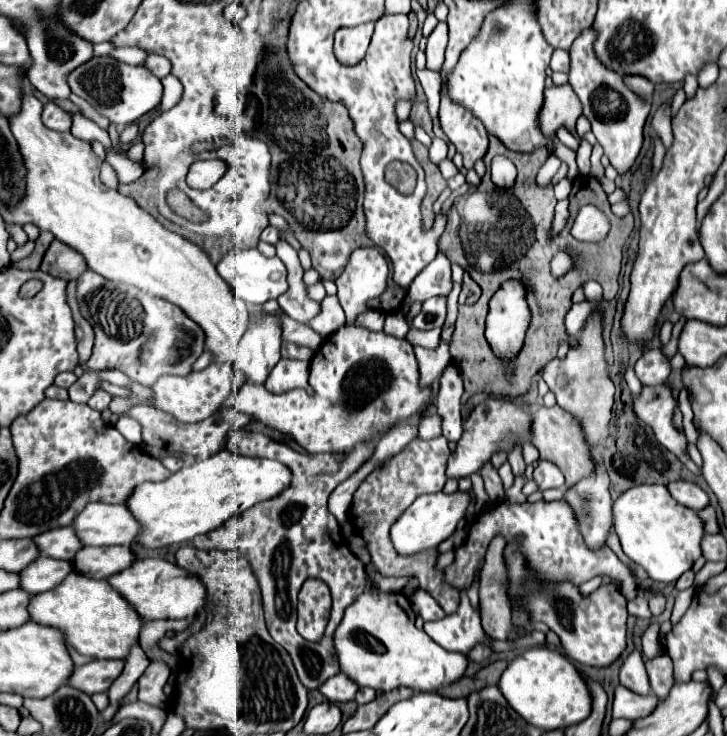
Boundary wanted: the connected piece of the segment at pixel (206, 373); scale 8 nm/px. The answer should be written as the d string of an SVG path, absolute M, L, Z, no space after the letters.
M212 363L210 367L196 371L186 377L176 377L176 375L164 375L156 381L152 387L154 391L154 407L174 415L178 421L184 423L196 423L220 409L220 405L232 395L232 385L230 385L230 375L232 375L232 363Z

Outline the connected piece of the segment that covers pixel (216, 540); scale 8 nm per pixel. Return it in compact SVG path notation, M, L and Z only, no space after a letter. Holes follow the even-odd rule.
M232 431L228 439L228 449L240 455L268 457L286 463L294 473L292 487L288 487L270 501L258 503L244 515L230 519L216 531L198 535L192 545L196 545L198 549L232 549L250 561L262 589L266 627L272 639L290 653L304 687L318 689L320 683L326 683L330 677L340 673L340 665L336 663L336 651L332 647L332 635L340 625L346 607L350 607L364 591L370 591L370 581L364 565L352 555L346 543L340 543L344 539L340 535L340 527L334 515L326 507L326 501L336 485L348 479L372 455L374 445L362 443L350 455L302 455L284 443L272 441L262 433ZM308 577L322 579L330 587L334 603L334 613L330 617L324 637L318 643L304 641L296 631L298 593Z

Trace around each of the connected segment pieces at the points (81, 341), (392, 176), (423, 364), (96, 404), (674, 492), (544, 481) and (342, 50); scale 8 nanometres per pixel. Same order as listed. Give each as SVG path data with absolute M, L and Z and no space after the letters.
M70 301L72 313L74 313L74 321L76 321L76 335L78 335L78 355L80 355L80 363L86 365L90 355L92 355L92 341L94 341L94 331L92 331L92 323L86 321L80 315L80 307L76 301Z
M394 163L386 171L386 181L400 193L412 193L416 187L416 171L408 163Z
M442 343L436 349L416 347L414 353L416 353L416 359L420 363L420 383L422 385L434 383L452 361L450 351L448 351L448 343Z
M98 389L92 397L90 397L90 401L88 401L88 405L92 407L92 409L96 409L96 411L104 411L104 409L108 409L108 405L110 405L110 401L112 401L112 397L110 397L110 393L106 393L106 391L102 391L102 389Z
M674 481L668 485L668 491L678 503L682 503L694 511L700 511L710 503L706 491L702 491L696 483L690 483L690 481Z
M540 461L540 465L534 469L534 481L538 483L540 491L552 489L552 487L562 487L564 485L564 475L562 471L550 463L550 461Z
M368 21L368 23L358 25L358 27L338 29L336 41L334 41L336 59L344 65L358 63L366 55L372 31L374 31L374 21Z

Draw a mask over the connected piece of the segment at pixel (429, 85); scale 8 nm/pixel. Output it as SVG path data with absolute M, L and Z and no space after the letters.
M418 69L418 71L416 71L416 75L418 75L418 79L420 79L420 83L422 83L422 89L424 89L426 97L428 97L428 107L430 107L433 132L436 137L448 143L449 139L442 131L438 119L438 110L440 107L440 73L430 71L430 69L424 69L424 71L420 71L420 69Z

